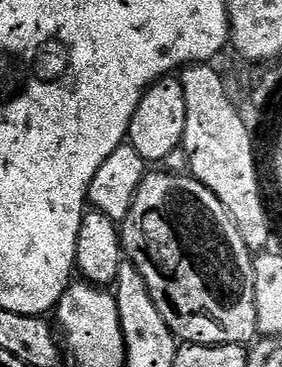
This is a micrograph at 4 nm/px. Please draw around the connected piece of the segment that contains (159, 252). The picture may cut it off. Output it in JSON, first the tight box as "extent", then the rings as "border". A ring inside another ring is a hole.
{"extent":[119,170,258,345],"border":[[[167,170],[160,172],[145,171],[142,182],[134,194],[133,201],[126,218],[119,225],[120,246],[124,249],[127,263],[133,264],[146,282],[146,290],[150,292],[150,298],[154,300],[154,306],[158,308],[158,314],[162,314],[162,322],[175,334],[177,341],[186,344],[242,344],[251,345],[257,339],[258,333],[258,310],[254,302],[254,266],[252,265],[254,256],[242,242],[242,234],[238,234],[238,226],[230,218],[226,206],[218,202],[216,197],[205,184],[201,184],[195,176],[191,174],[177,174]]]}

